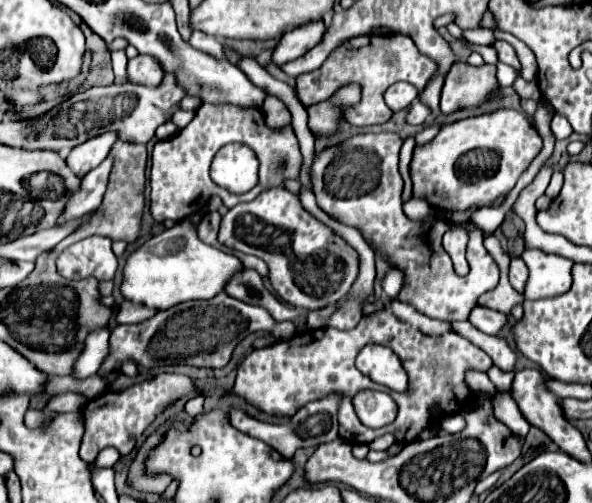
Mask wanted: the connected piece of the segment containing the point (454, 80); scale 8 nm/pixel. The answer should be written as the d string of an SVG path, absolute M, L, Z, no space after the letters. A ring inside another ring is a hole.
M456 61L446 75L440 109L444 115L450 115L460 109L478 107L492 95L498 95L498 89L496 65L472 67L468 63Z

